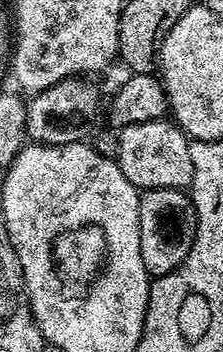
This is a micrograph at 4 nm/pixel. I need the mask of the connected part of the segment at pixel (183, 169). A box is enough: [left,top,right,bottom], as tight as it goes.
[116,119,193,192]

